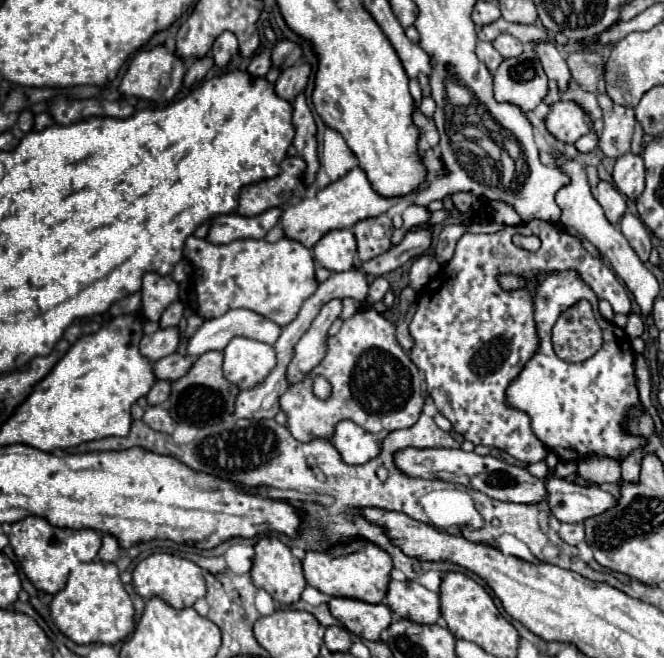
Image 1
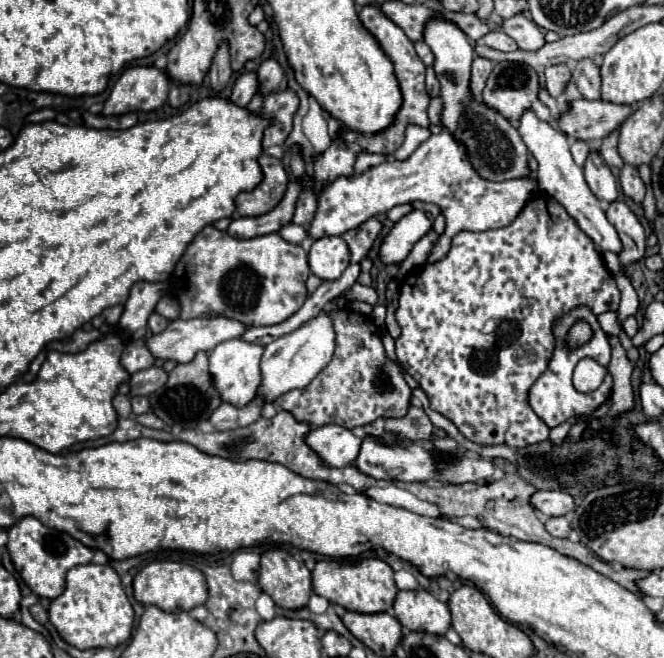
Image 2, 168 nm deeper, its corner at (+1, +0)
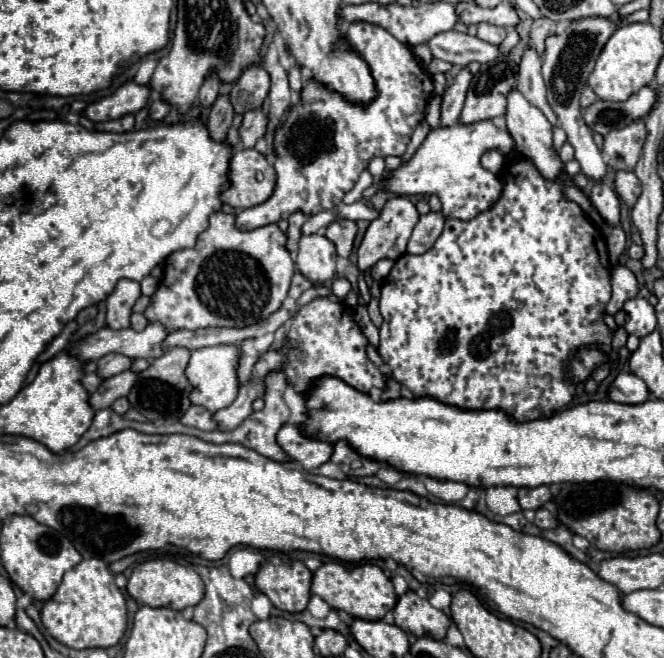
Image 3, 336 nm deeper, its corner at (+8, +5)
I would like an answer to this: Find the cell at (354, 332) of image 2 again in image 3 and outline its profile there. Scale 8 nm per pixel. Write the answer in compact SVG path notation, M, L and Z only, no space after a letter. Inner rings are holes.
M314 298L310 304L302 306L290 322L288 332L288 364L284 368L288 384L294 386L296 394L306 398L310 386L322 376L334 376L368 394L372 388L386 390L386 374L368 360L366 354L368 340L362 328L356 324L352 308L334 302L330 298Z

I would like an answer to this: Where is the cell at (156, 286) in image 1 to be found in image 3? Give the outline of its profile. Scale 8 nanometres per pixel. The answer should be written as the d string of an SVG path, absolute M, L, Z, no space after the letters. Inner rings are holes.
M120 280L106 300L106 324L112 330L130 328L132 306L142 296L140 284L134 280Z

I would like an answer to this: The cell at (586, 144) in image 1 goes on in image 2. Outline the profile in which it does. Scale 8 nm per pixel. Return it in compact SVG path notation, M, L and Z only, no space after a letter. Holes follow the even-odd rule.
M573 139L571 141L571 155L575 159L575 163L581 167L589 155L589 145L585 141L579 141L579 139Z

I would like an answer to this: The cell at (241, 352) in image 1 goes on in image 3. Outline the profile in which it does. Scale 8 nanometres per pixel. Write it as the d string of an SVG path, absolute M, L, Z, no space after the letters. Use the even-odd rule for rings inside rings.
M220 344L220 346L206 346L192 352L190 364L186 368L186 376L194 386L190 400L198 406L216 412L220 408L230 406L238 396L238 364L240 364L240 348L234 344Z

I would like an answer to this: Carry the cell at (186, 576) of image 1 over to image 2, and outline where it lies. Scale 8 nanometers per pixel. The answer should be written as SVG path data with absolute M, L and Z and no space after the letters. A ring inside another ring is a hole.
M153 561L145 565L133 579L135 599L143 605L157 605L163 611L189 611L207 601L207 581L203 573L187 563Z

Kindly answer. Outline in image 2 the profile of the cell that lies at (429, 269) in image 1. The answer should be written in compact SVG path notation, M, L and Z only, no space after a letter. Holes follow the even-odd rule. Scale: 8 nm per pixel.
M441 131L439 135L431 135L425 143L417 147L417 151L405 161L387 161L377 165L363 175L355 177L339 177L317 199L317 215L309 225L311 239L327 237L327 235L343 235L349 229L359 227L367 219L379 213L387 213L395 205L413 203L413 201L429 201L441 207L447 227L445 233L435 243L429 263L439 261L449 251L449 243L453 235L459 231L487 231L509 225L519 209L533 197L537 191L535 179L511 179L511 181L487 181L475 173L473 165L467 161L467 151L451 133Z

